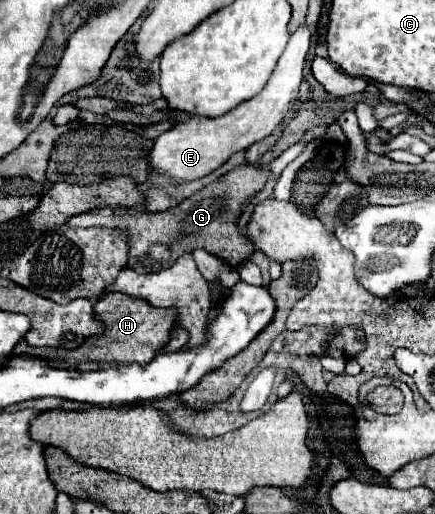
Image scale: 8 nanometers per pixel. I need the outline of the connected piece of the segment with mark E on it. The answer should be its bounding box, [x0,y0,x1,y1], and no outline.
[149,24,313,184]

